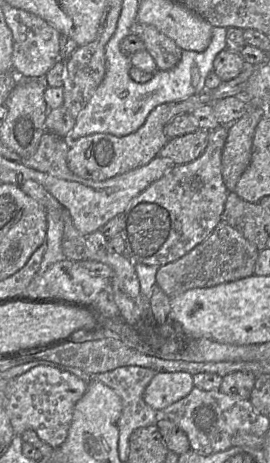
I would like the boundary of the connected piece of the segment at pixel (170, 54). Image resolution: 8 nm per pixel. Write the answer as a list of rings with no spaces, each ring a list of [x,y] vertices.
[[[136,21],[131,26],[131,34],[137,35],[143,41],[145,50],[156,63],[157,70],[170,70],[179,63],[183,50],[156,28]]]

